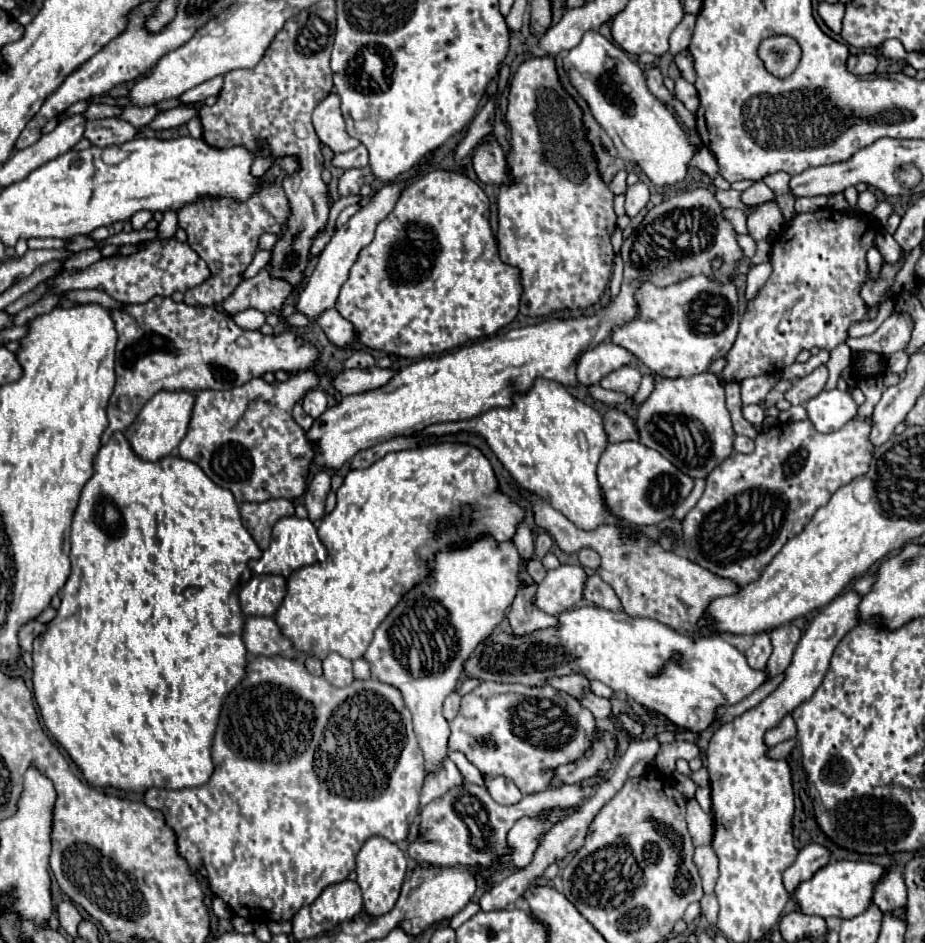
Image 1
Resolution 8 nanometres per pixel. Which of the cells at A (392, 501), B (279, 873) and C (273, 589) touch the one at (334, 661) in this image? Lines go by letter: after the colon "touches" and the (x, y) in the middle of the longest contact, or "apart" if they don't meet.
A: touches (339, 654)
B: touches (337, 685)
C: apart

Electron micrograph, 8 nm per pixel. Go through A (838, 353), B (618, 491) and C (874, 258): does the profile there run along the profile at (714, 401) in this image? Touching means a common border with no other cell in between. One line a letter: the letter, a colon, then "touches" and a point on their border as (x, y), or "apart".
A: apart
B: touches (667, 459)
C: apart

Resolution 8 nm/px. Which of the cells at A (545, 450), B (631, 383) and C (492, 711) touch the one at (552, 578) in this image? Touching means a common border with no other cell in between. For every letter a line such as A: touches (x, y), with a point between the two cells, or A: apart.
A: apart
B: apart
C: apart

